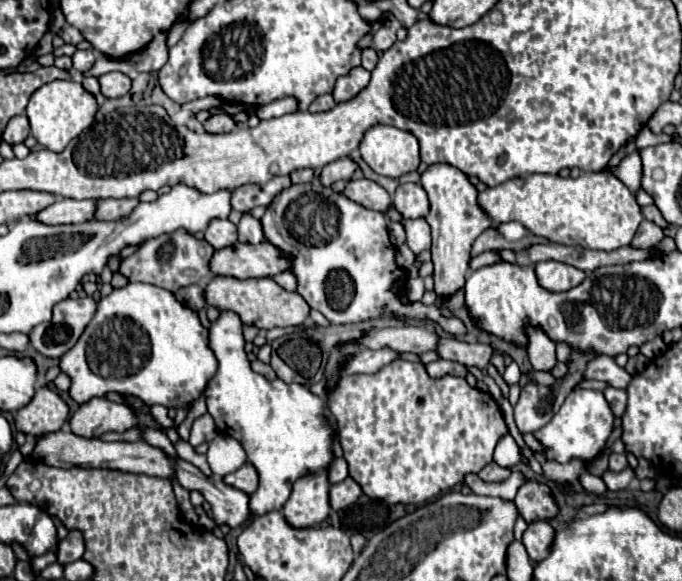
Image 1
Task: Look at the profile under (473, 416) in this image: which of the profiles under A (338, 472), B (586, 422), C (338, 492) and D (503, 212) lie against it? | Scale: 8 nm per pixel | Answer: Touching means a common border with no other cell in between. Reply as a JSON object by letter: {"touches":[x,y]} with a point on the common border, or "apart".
{"A":{"touches":[347,465]},"B":"apart","C":{"touches":[357,483]},"D":"apart"}

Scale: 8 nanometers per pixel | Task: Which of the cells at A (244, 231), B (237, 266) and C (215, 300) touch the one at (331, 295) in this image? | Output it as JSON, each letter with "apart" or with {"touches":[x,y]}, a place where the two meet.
{"A":{"touches":[262,228]},"B":{"touches":[282,250]},"C":{"touches":[304,299]}}

